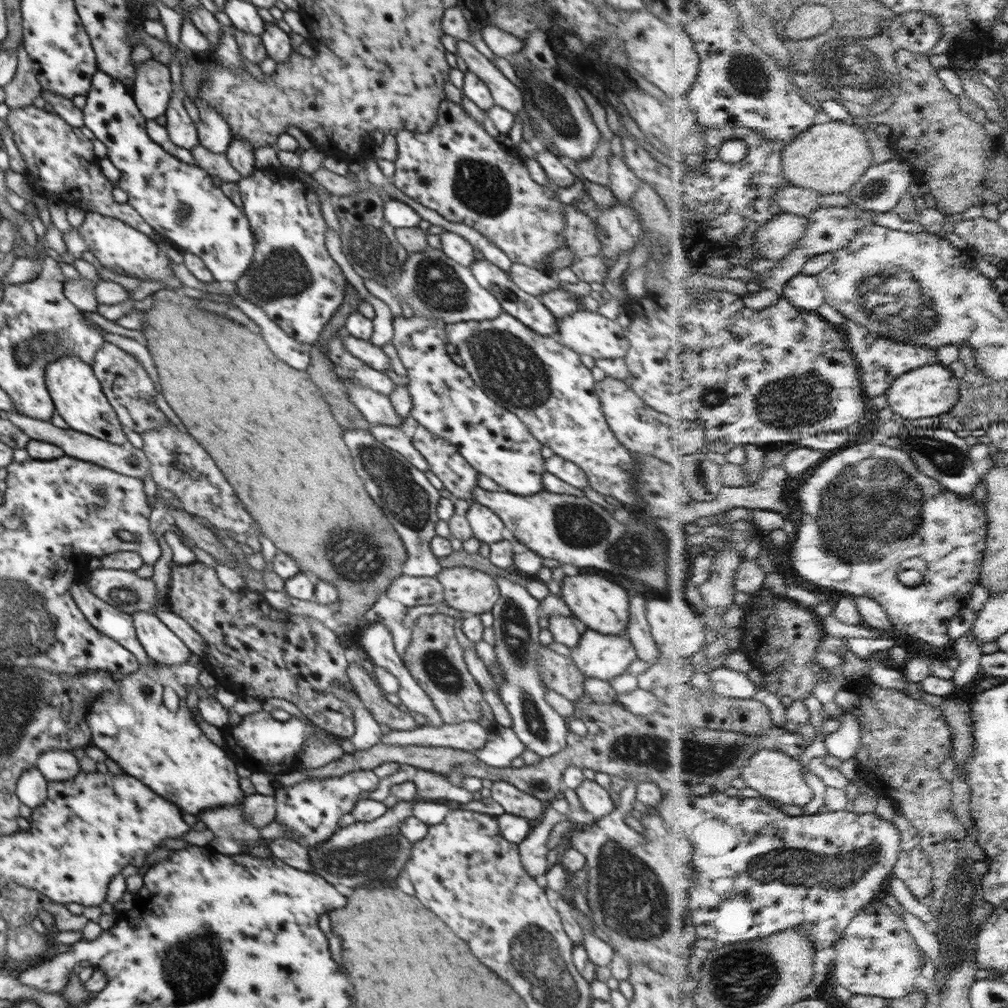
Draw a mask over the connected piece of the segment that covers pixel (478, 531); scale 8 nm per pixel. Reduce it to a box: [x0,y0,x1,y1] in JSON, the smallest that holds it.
[467,501,507,544]

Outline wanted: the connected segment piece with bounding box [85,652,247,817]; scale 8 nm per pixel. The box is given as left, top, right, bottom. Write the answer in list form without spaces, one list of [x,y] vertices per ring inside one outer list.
[[[191,652],[188,662],[177,667],[168,668],[162,664],[154,662],[153,664],[154,666],[139,666],[134,674],[118,677],[119,688],[101,694],[90,706],[90,714],[85,720],[90,728],[92,745],[117,762],[124,773],[138,778],[157,795],[160,794],[162,798],[174,802],[176,806],[180,806],[182,810],[186,810],[186,813],[195,817],[211,808],[243,802],[247,796],[240,789],[238,764],[228,756],[224,748],[213,744],[204,735],[186,708],[186,698],[180,696],[176,710],[170,710],[164,704],[164,682],[172,682],[172,690],[176,690],[178,694],[182,688],[194,686],[198,689],[199,699],[211,698],[198,680],[200,671],[208,666],[207,662],[201,661],[201,658]]]

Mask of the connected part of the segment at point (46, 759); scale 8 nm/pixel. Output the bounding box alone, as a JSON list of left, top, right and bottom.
[36,748,80,781]

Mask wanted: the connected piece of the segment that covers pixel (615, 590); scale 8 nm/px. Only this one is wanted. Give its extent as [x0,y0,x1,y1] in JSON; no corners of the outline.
[560,574,630,637]

